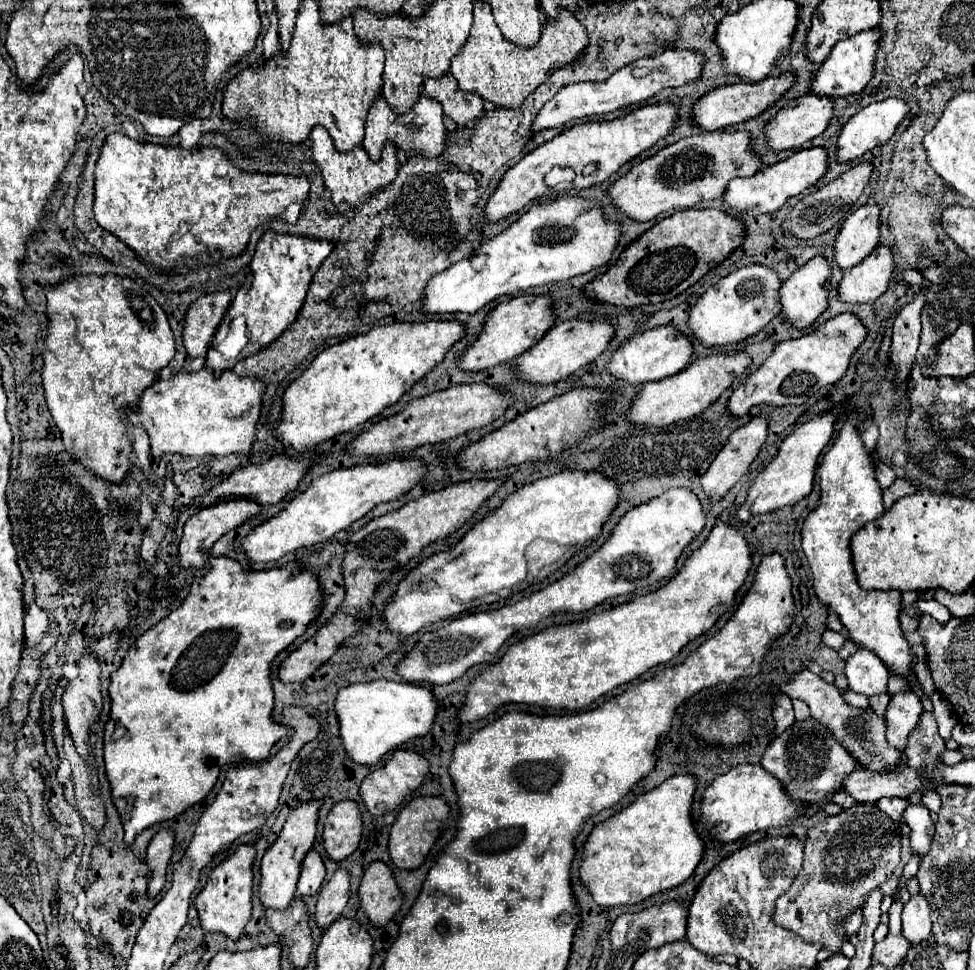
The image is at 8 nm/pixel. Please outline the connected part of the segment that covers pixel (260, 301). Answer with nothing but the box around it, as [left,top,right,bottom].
[214,230,334,376]

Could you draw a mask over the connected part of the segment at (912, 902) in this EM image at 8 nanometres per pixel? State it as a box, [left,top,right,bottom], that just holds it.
[902,894,932,944]

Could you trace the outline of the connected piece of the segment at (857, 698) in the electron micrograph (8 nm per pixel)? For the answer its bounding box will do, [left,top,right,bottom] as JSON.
[842,688,868,708]

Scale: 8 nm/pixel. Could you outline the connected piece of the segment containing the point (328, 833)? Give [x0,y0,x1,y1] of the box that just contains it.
[324,800,362,862]

